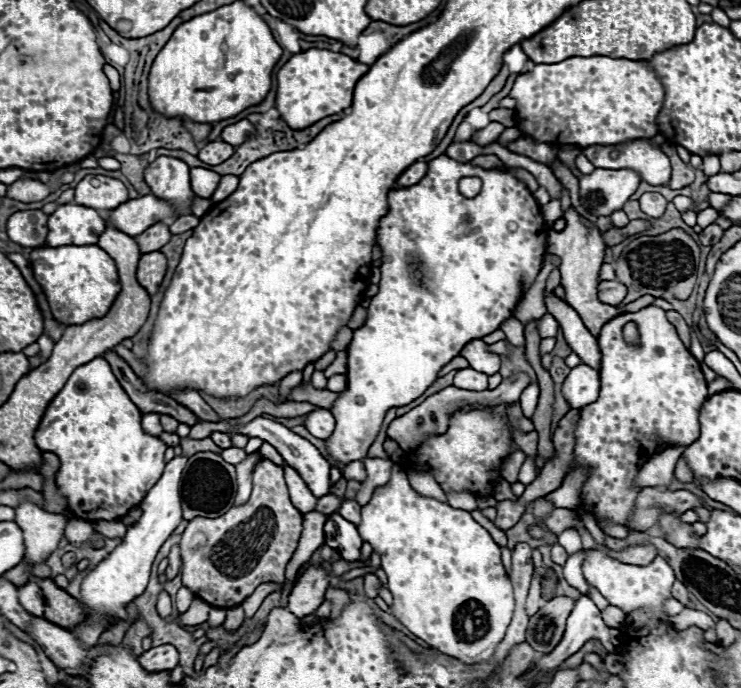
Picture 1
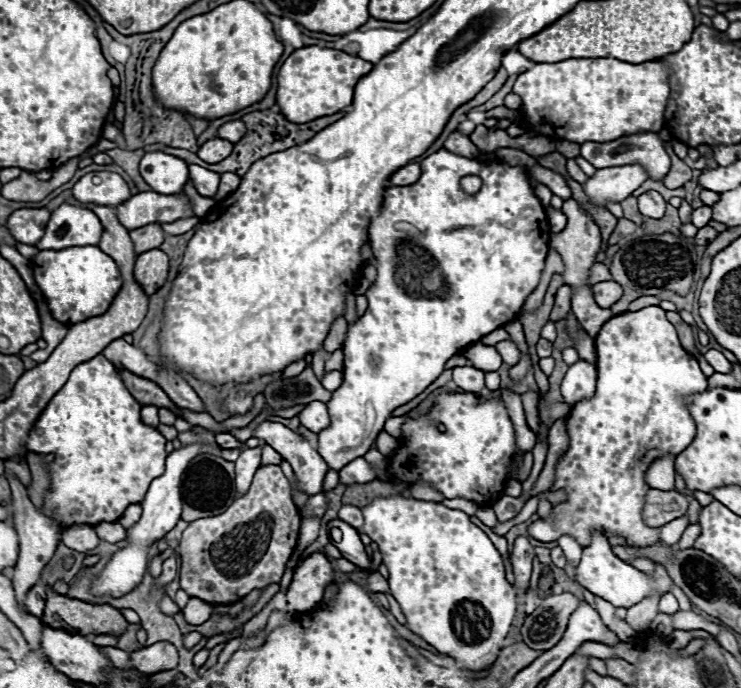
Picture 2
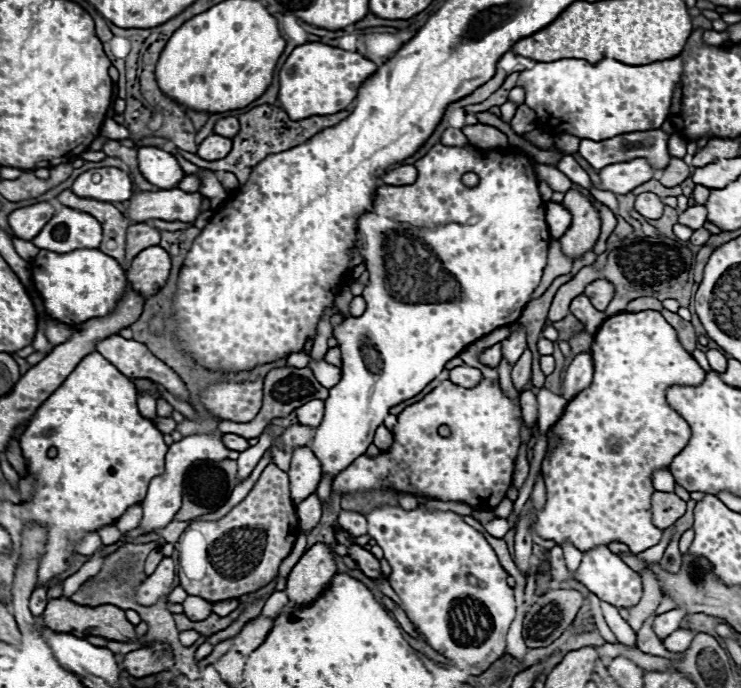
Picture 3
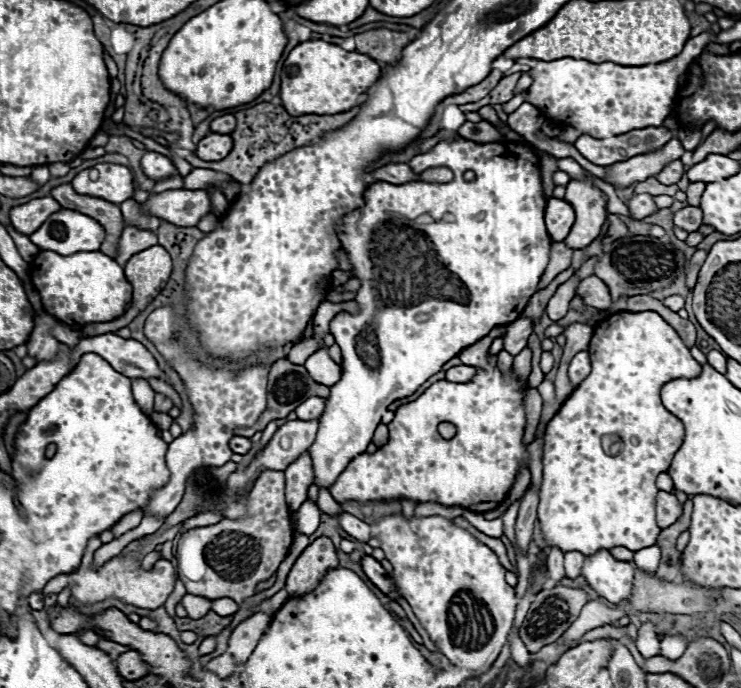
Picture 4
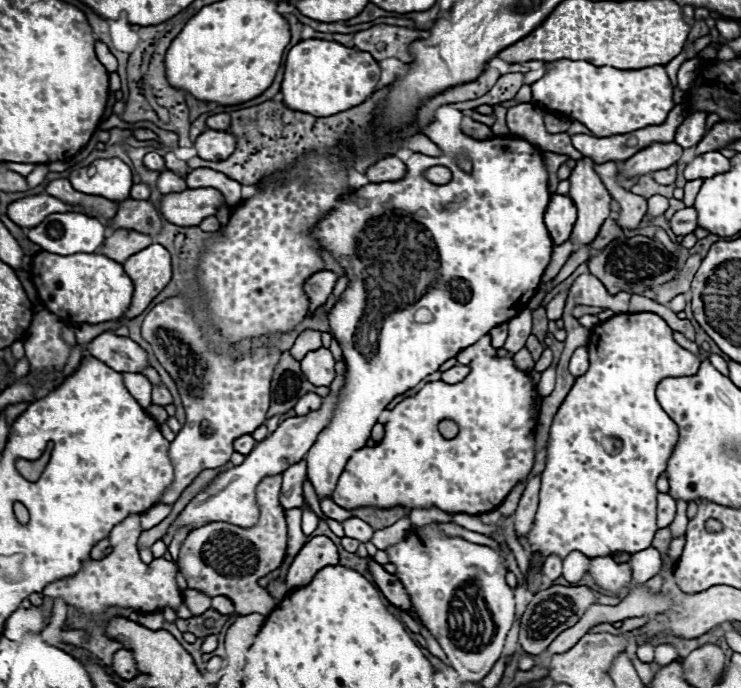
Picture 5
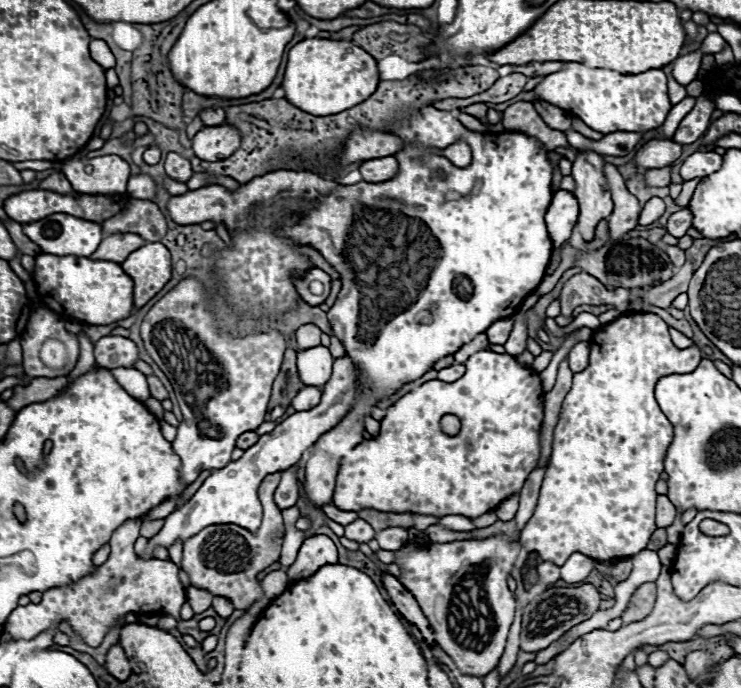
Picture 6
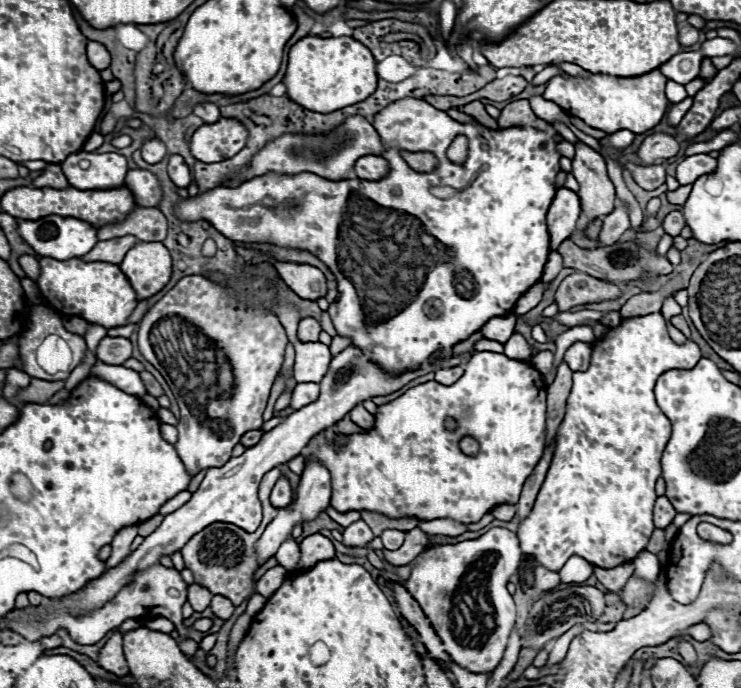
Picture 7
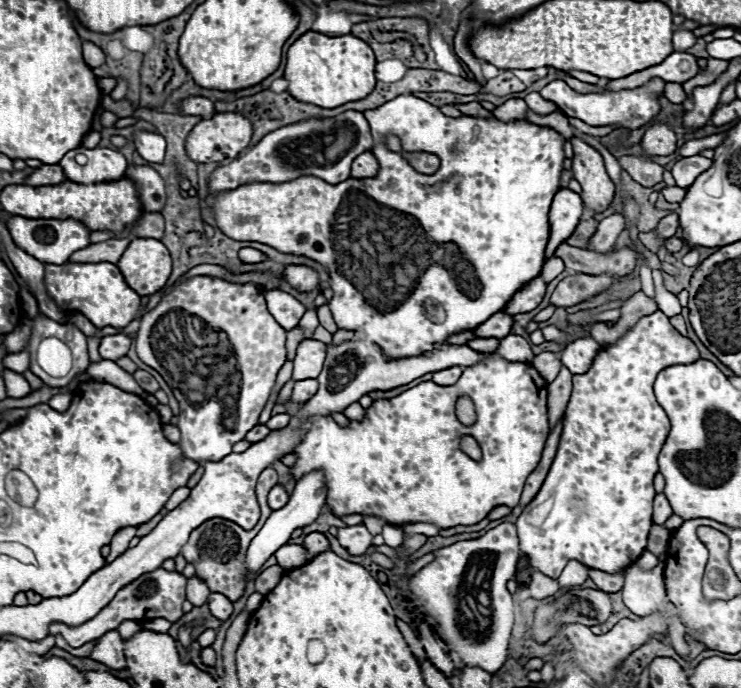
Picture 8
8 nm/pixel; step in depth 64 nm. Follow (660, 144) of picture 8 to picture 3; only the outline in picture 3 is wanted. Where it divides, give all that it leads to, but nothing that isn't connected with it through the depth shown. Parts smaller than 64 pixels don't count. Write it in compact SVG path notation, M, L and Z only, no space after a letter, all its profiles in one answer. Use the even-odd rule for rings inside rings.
M672 134L670 140L668 140L668 150L670 150L672 156L676 156L676 158L684 158L684 156L686 156L686 142L684 142L680 136ZM642 158L622 162L622 164L614 164L614 166L606 166L598 172L600 190L622 196L622 194L632 192L640 184L648 182L654 176L654 172L656 170Z

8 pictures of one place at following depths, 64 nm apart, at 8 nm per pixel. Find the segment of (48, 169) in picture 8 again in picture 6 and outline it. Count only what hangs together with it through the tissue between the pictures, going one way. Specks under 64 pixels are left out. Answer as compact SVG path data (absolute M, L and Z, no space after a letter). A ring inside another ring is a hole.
M56 172L56 174L48 176L46 180L42 180L42 182L40 182L40 188L42 188L42 190L54 190L56 194L76 194L76 192L72 190L70 182L68 182L68 180L64 178L64 174L60 174L60 172Z

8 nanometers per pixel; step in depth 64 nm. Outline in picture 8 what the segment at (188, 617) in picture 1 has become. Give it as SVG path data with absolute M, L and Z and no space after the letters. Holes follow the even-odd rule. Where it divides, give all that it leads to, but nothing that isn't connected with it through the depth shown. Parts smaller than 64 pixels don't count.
M190 578L188 580L188 588L186 588L186 594L188 594L188 600L194 604L194 606L202 606L208 602L208 596L210 596L210 590L208 586L200 580L200 578Z

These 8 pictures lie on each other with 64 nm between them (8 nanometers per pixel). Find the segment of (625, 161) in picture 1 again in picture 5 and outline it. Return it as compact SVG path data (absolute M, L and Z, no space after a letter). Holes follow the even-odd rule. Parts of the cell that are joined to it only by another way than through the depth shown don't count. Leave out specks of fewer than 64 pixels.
M676 104L672 108L672 112L668 114L666 122L660 126L648 126L642 130L634 130L628 134L618 134L618 136L608 136L608 138L576 134L576 136L572 136L572 144L576 150L580 150L586 158L594 160L596 164L624 162L654 142L672 142L676 128L682 124L686 114L688 114L686 106Z

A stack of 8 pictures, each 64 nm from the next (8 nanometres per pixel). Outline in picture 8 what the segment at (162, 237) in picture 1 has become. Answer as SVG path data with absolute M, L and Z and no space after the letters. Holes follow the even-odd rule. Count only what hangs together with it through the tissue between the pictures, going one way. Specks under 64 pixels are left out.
M112 238L106 242L90 244L88 248L70 256L70 262L112 262L118 264L132 238Z

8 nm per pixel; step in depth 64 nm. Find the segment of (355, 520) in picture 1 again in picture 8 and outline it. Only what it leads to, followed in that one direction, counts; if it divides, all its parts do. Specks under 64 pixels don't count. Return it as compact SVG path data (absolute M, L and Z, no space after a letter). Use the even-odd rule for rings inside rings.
M364 524L346 526L338 530L338 542L350 552L350 554L364 554L372 546L372 534Z

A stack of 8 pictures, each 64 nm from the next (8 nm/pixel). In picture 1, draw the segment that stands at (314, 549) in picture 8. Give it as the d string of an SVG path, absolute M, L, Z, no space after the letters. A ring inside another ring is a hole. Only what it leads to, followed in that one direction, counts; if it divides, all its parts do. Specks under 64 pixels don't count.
M308 566L288 596L288 610L298 618L314 614L316 608L324 602L328 580L330 576L324 568Z

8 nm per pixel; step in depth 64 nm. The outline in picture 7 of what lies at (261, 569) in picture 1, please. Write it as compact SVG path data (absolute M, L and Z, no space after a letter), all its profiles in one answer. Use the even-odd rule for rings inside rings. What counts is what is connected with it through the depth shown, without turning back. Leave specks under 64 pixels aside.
M274 468L270 472L264 474L262 482L260 482L260 500L262 500L262 508L264 508L264 518L262 524L256 532L248 534L246 530L234 526L234 524L224 524L224 522L214 522L208 528L204 528L202 532L194 534L190 538L190 542L180 550L184 556L184 566L188 570L192 570L194 574L194 582L208 588L212 594L220 594L226 596L234 606L240 606L244 600L248 600L250 596L256 594L254 588L254 572L262 566L258 564L258 558L254 554L254 546L258 542L258 538L262 536L262 530L266 530L266 526L274 520L274 514L278 514L278 508L274 508L270 504L270 492L274 488L274 484L280 478L280 470Z

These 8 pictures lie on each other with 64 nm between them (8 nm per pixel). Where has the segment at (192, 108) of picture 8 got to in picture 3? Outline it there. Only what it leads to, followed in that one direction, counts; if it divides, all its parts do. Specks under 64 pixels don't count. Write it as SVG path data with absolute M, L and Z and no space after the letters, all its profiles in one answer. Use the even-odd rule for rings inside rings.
M234 116L218 120L216 126L214 126L214 134L224 136L224 138L234 138L234 134L238 134L238 130L240 130L240 122Z

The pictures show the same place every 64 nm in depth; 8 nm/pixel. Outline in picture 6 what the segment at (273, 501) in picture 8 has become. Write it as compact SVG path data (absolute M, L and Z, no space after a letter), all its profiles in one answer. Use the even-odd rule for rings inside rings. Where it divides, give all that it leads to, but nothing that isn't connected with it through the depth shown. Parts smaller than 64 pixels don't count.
M292 466L292 468L282 472L280 486L274 492L274 502L276 502L276 506L280 510L296 506L296 502L300 498L300 486L298 486L298 474L296 472L298 472L296 466Z

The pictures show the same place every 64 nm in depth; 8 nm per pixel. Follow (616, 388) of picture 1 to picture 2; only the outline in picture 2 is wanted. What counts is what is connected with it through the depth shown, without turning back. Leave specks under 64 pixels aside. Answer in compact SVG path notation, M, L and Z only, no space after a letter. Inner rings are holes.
M646 306L638 312L624 312L610 318L596 336L596 354L596 394L590 400L578 402L570 412L566 422L570 448L558 462L556 482L552 486L552 490L564 490L568 502L552 508L556 514L554 522L536 520L528 526L528 534L540 542L552 542L562 534L570 534L582 546L588 546L592 528L596 528L602 534L618 532L632 546L648 546L658 540L658 532L642 522L644 496L650 490L644 482L644 472L664 454L680 454L696 438L696 424L686 402L690 396L706 390L708 380L698 360L680 346L676 330L666 320L666 312L660 306Z

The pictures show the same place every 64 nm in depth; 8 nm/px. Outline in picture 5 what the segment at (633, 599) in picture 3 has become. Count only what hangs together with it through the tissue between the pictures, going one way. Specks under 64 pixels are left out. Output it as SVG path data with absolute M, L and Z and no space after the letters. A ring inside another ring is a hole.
M598 556L590 560L588 574L594 578L594 582L608 592L608 596L618 596L632 580L632 568L630 564L618 564L612 560L612 556Z

